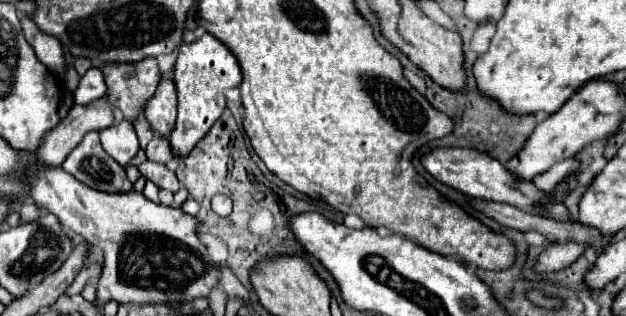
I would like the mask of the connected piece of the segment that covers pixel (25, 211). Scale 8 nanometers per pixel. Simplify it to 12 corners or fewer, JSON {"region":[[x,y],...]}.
{"region":[[34,202],[24,203],[20,211],[21,222],[36,221],[40,214]]}

